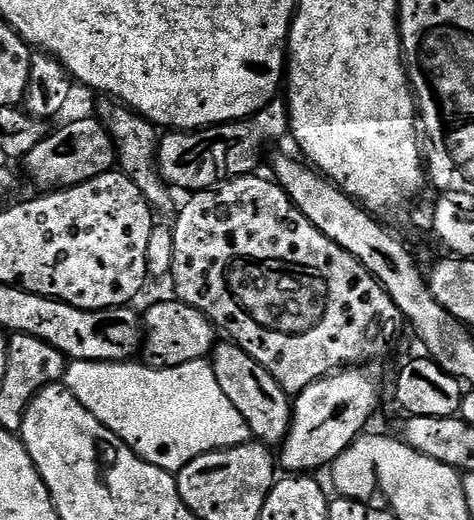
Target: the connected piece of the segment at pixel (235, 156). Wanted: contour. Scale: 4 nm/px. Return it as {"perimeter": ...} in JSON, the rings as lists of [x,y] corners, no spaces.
{"perimeter":[[[274,98],[266,108],[254,116],[231,124],[215,124],[212,128],[197,128],[194,132],[169,130],[160,137],[156,164],[162,180],[174,189],[186,188],[186,193],[215,188],[237,176],[251,176],[258,171],[261,155],[272,140],[290,135],[289,105],[284,99]]]}

